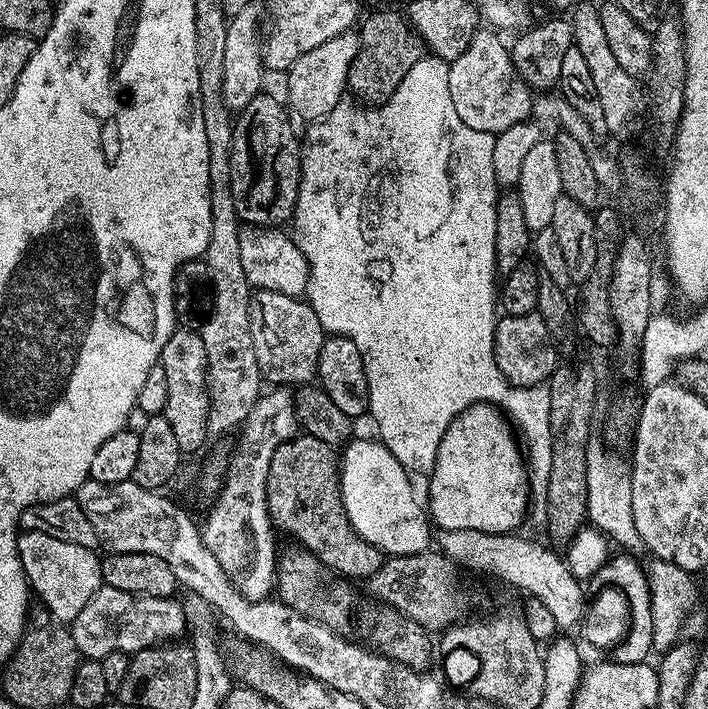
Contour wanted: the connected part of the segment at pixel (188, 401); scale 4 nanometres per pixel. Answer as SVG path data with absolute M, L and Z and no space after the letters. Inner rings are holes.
M188 326L177 327L170 334L166 346L162 346L160 365L166 376L166 406L162 415L170 422L174 435L178 438L181 453L192 452L204 440L208 428L208 410L206 407L206 385L208 383L208 363L206 346L199 331Z

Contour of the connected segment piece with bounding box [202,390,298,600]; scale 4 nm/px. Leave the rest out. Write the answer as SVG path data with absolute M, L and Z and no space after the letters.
M288 390L268 391L261 395L254 410L250 410L240 425L224 485L216 499L211 501L208 517L204 522L202 520L205 545L218 558L230 582L250 600L266 600L274 592L278 547L272 537L274 525L268 516L266 478L270 474L270 458L274 458L274 450L293 439L298 432L293 393Z

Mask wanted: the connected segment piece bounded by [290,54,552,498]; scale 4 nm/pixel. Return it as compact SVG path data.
M431 54L425 55L424 59L419 60L414 66L410 66L410 70L406 70L406 78L402 78L402 82L398 86L398 90L394 90L394 94L389 100L385 100L379 106L355 106L356 108L344 108L338 106L329 112L328 115L315 121L311 125L312 128L308 132L308 137L303 137L302 151L300 154L300 185L298 186L298 198L296 199L296 209L292 212L290 221L290 235L292 241L298 246L298 250L302 250L302 254L308 263L308 290L306 293L306 302L314 310L314 314L318 314L318 322L322 322L325 333L334 336L345 336L350 338L350 342L354 342L354 346L358 346L360 351L360 361L364 363L364 373L366 374L366 382L368 383L368 412L372 420L376 423L379 439L390 450L390 454L394 454L394 458L398 458L398 462L409 474L416 472L431 473L436 455L438 454L438 446L442 442L442 436L446 434L446 430L456 416L465 412L471 404L492 404L500 409L501 413L510 421L513 429L518 433L519 439L522 441L523 447L526 449L526 467L528 470L528 482L530 492L533 497L543 497L548 479L550 478L550 458L552 457L552 439L550 438L550 394L544 384L535 384L532 388L514 388L508 383L508 379L502 374L502 370L498 370L498 362L494 358L494 334L496 333L496 322L498 319L498 273L496 271L496 243L494 242L494 230L496 229L496 197L498 195L498 185L496 183L496 175L494 174L494 142L495 135L491 132L483 132L482 130L474 130L470 126L466 126L466 122L462 122L462 118L458 118L458 110L454 110L454 101L450 98L450 64L447 60L442 60L438 56Z

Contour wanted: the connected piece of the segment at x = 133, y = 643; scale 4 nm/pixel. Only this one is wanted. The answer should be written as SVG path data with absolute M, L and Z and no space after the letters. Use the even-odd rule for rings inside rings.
M101 586L94 598L82 606L82 614L70 621L70 631L74 646L81 657L89 660L103 660L106 654L127 652L135 654L143 648L152 648L155 644L176 642L185 635L188 620L184 617L184 605L176 598L163 596L150 598L130 594L126 590L114 590Z

